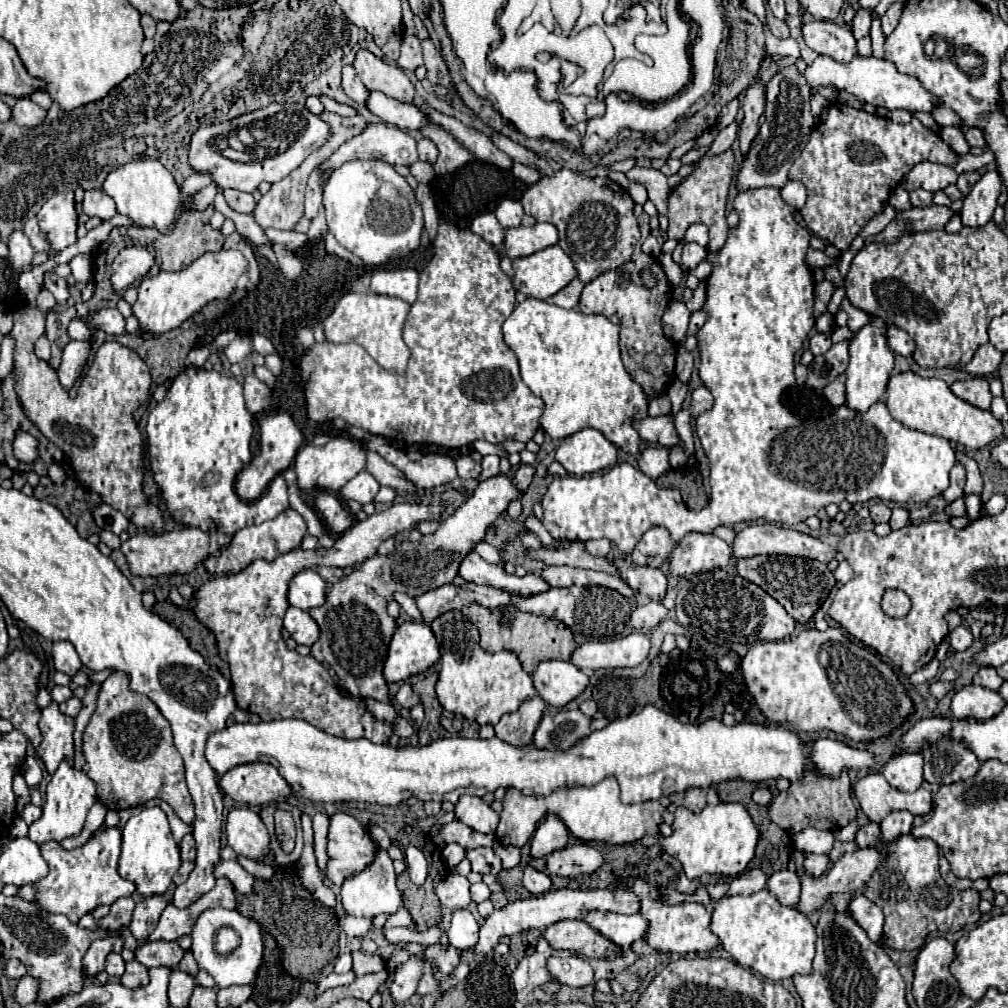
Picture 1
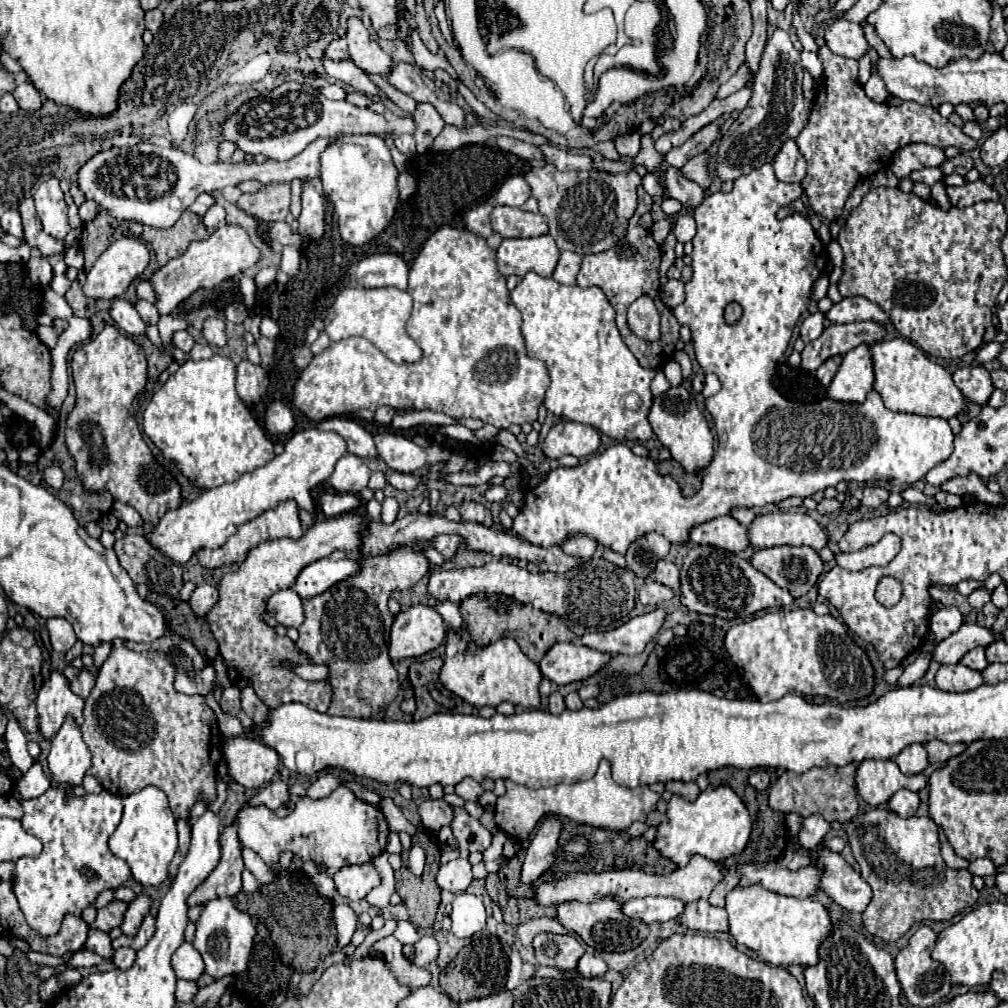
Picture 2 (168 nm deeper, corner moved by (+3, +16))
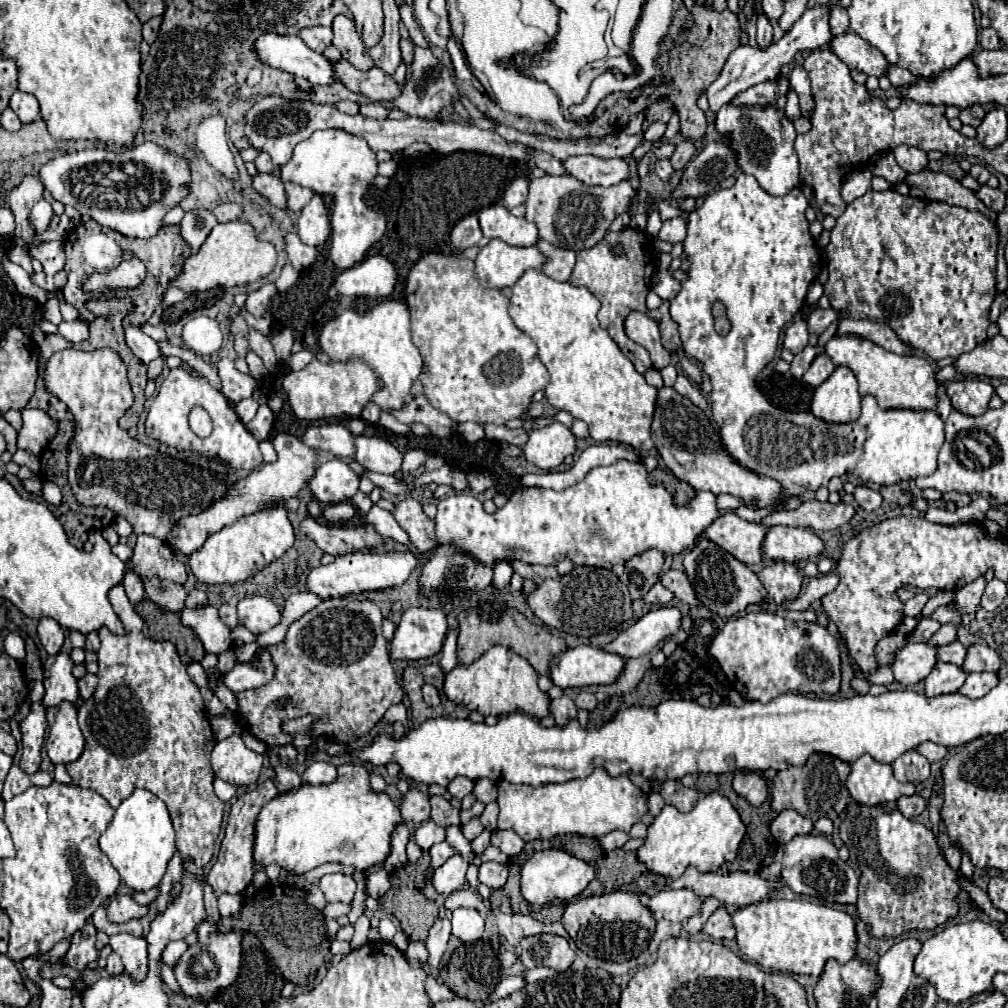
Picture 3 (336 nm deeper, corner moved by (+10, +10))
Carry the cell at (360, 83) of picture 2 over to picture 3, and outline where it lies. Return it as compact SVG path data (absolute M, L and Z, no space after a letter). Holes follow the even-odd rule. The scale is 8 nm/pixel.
M268 32L256 38L252 50L258 54L262 64L302 76L312 84L334 82L332 70L328 70L328 60L304 46L298 36Z

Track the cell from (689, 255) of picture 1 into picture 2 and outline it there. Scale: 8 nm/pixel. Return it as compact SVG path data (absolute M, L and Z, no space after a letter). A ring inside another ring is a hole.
M681 212L681 216L677 216L677 224L673 228L675 236L679 242L689 242L695 236L695 220L689 212Z

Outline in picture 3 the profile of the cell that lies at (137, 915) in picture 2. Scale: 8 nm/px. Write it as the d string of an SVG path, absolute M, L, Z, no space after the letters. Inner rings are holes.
M116 934L110 936L112 950L124 962L124 974L128 974L134 982L140 982L148 974L148 942L138 940L132 934Z

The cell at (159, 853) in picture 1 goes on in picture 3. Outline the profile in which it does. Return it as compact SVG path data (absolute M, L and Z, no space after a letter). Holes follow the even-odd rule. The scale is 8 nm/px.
M134 790L132 796L128 796L116 808L114 820L100 838L100 850L110 858L112 866L120 874L120 880L128 888L136 892L156 888L166 872L168 862L176 852L174 828L166 804L148 790Z

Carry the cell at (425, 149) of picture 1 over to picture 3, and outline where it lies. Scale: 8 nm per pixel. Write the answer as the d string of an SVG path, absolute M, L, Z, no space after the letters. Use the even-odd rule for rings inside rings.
M414 46L414 60L410 64L410 78L400 88L400 96L394 98L394 108L404 110L408 116L418 116L426 120L434 120L438 112L450 104L450 100L458 98L458 88L452 82L448 68L432 54L430 48Z

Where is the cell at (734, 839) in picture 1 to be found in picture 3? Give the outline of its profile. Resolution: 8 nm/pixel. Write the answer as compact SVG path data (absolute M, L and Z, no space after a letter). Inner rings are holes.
M710 792L698 800L694 810L682 814L674 806L664 806L662 812L648 826L648 836L638 848L636 856L652 874L666 878L680 878L688 866L696 866L698 872L716 872L722 864L732 862L738 854L738 846L746 834L738 812L728 798L718 792Z

